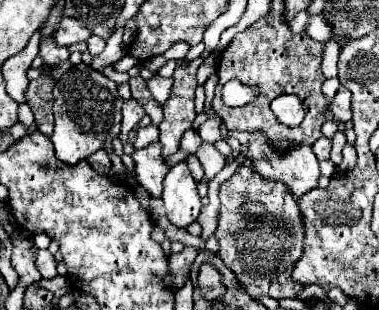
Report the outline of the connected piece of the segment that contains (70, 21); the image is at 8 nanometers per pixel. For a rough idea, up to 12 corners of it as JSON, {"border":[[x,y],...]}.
{"border":[[63,17],[53,33],[57,47],[87,41],[91,31]]}

